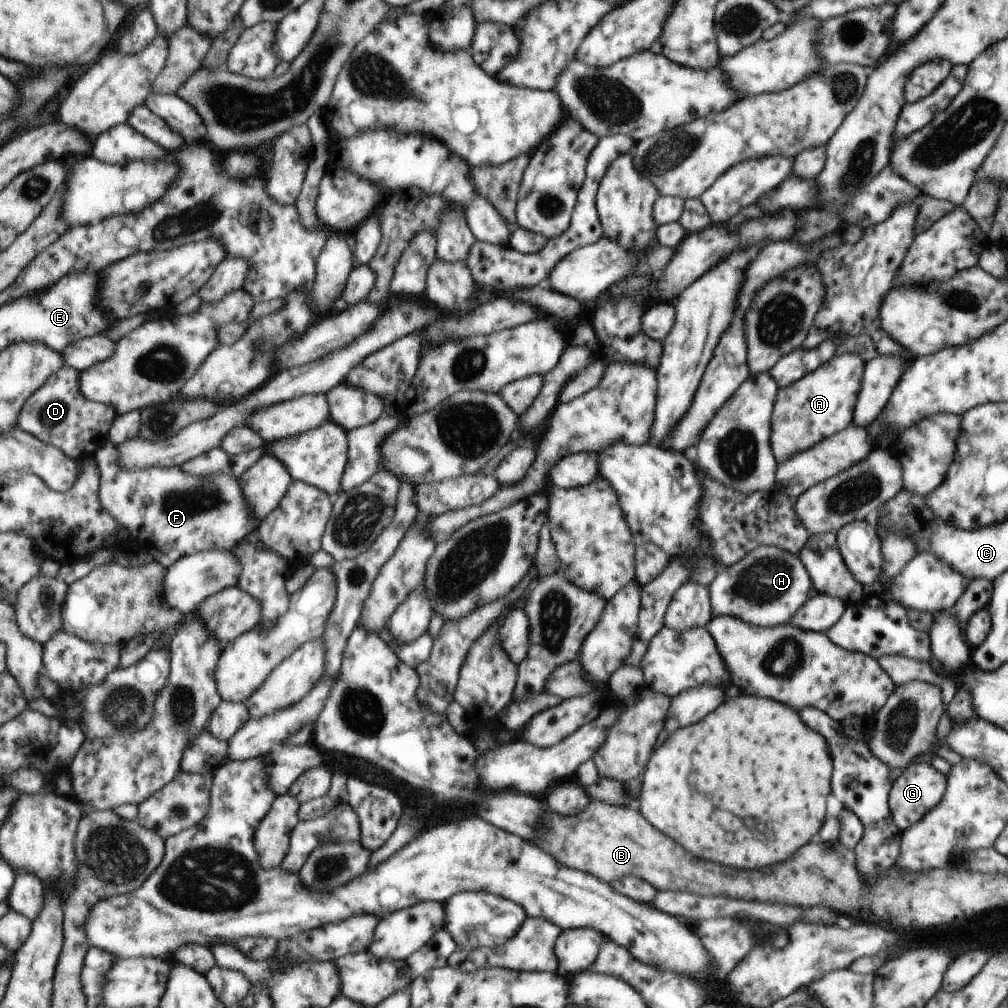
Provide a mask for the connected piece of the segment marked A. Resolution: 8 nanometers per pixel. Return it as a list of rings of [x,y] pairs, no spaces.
[[[855,354],[833,355],[827,362],[786,387],[778,387],[770,416],[770,449],[779,464],[789,457],[811,449],[824,438],[839,433],[852,422],[856,398],[859,396],[860,382],[863,380],[864,361]]]

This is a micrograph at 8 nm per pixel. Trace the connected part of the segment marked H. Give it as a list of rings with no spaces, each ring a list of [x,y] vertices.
[[[761,546],[735,564],[723,567],[707,587],[713,617],[730,616],[753,626],[772,627],[787,623],[803,602],[813,596],[811,584],[798,555]]]

